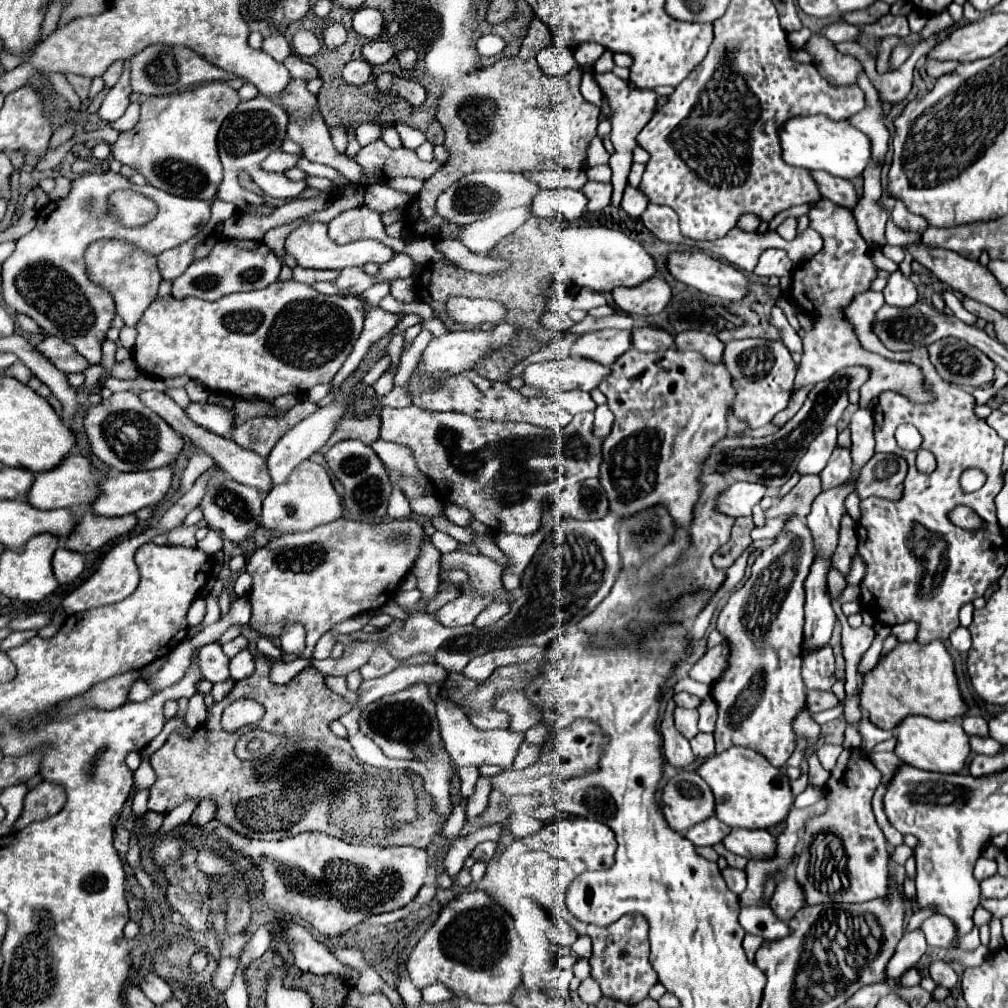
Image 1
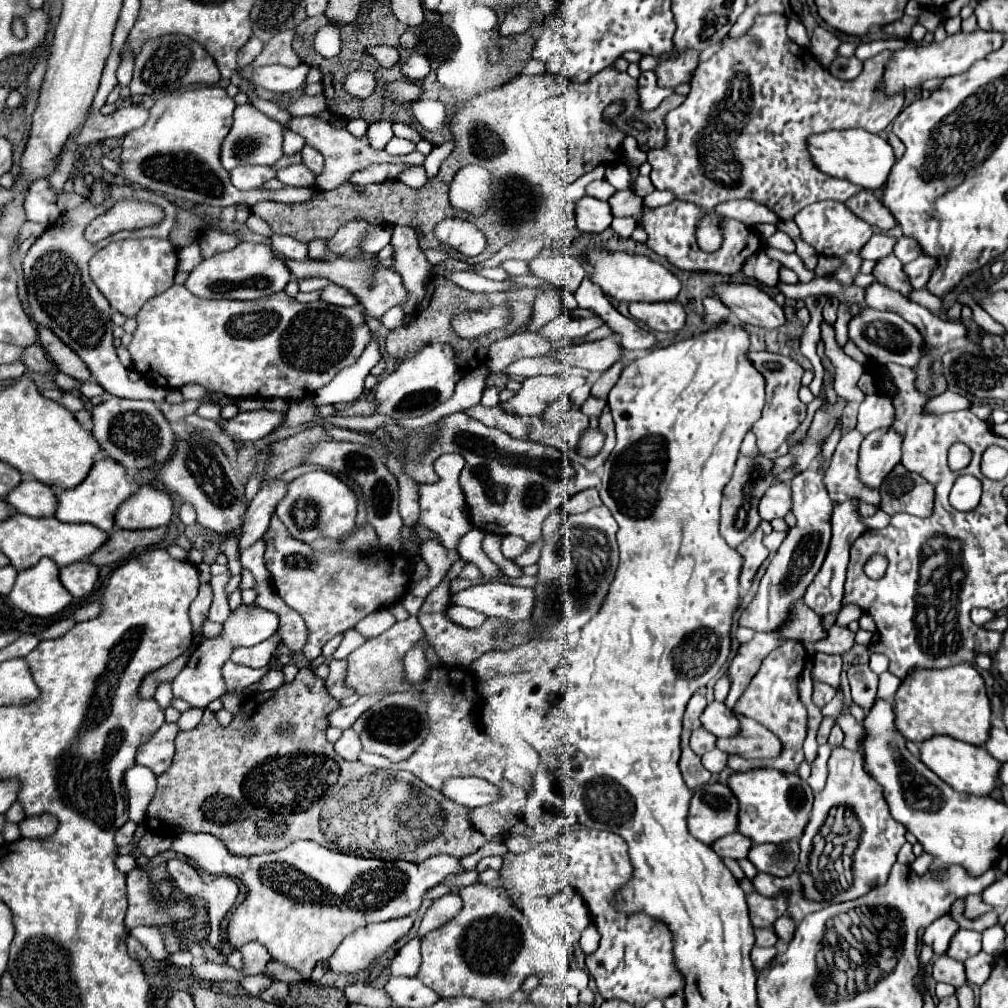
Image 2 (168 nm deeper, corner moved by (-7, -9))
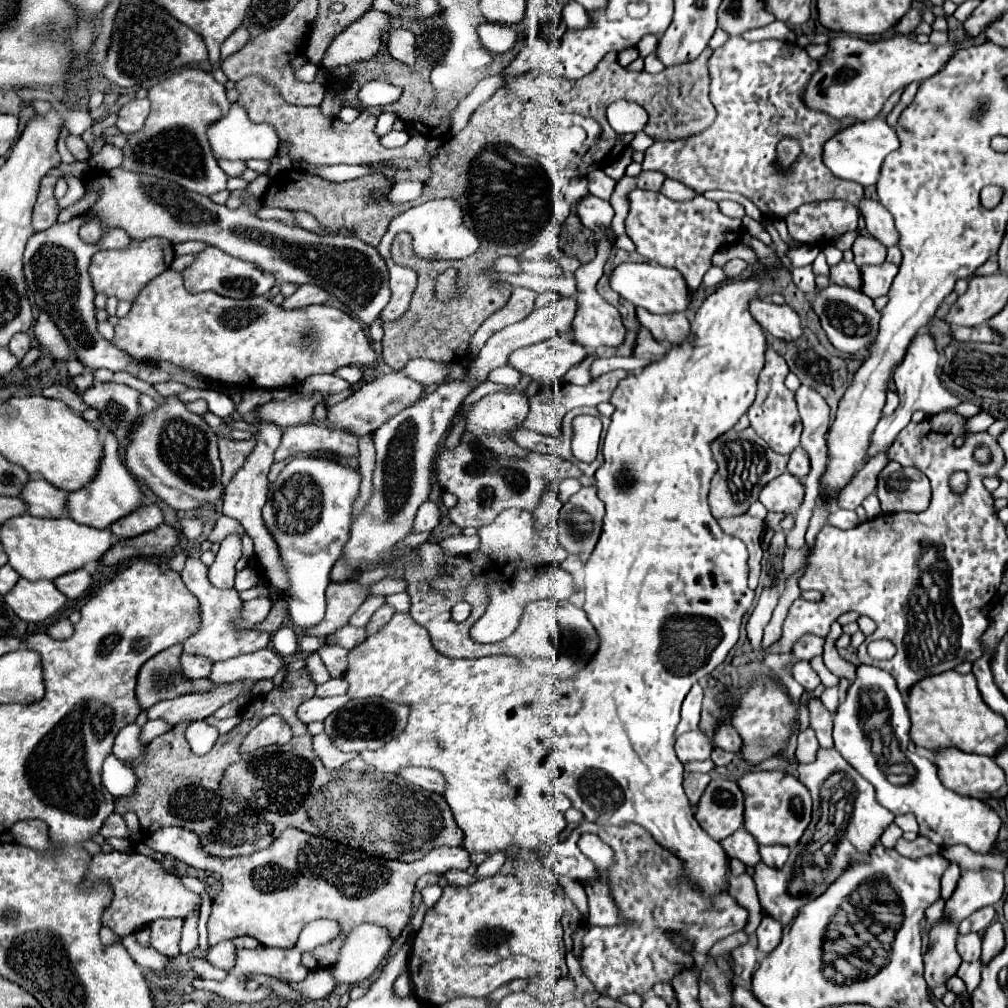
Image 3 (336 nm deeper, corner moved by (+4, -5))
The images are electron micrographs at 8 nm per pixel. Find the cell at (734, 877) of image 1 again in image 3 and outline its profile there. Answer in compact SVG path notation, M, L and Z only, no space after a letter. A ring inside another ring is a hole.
M835 748L819 750L817 760L811 764L799 764L797 776L813 796L813 822L801 842L791 850L789 862L783 868L771 868L759 862L753 874L763 912L783 926L793 920L801 906L821 896L827 886L839 878L841 870L849 866L849 858L869 858L869 850L895 818L891 810L877 802L873 784L853 770ZM835 778L837 782L833 784Z

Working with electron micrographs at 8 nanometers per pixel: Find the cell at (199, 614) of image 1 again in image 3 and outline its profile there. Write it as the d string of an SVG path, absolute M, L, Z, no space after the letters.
M187 560L183 572L181 572L183 584L189 588L189 592L193 592L199 602L201 602L201 628L199 632L189 638L183 644L183 652L185 654L195 654L195 656L205 656L211 662L219 662L219 660L229 660L241 654L251 654L257 650L267 648L269 644L269 634L267 632L247 632L247 630L237 630L237 618L241 614L241 598L237 594L237 590L217 590L209 584L207 580L207 566L201 560Z

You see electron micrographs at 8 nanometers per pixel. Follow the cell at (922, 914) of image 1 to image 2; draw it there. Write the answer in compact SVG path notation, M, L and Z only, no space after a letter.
M964 896L962 898L964 900L964 916L966 918L976 918L976 916L980 916L982 912L986 912L986 910L990 910L990 906L988 904L984 904L982 902L982 898L980 896Z

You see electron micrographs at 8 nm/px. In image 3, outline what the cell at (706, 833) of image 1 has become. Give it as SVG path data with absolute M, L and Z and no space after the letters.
M743 828L737 830L737 834L731 834L729 838L725 838L721 846L731 858L737 858L747 866L755 866L761 860L757 840Z

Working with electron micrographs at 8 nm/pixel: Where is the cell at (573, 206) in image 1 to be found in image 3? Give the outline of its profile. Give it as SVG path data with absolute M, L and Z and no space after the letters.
M585 196L583 202L577 206L577 214L581 222L593 232L605 232L611 228L611 220L615 216L611 204L597 196Z

